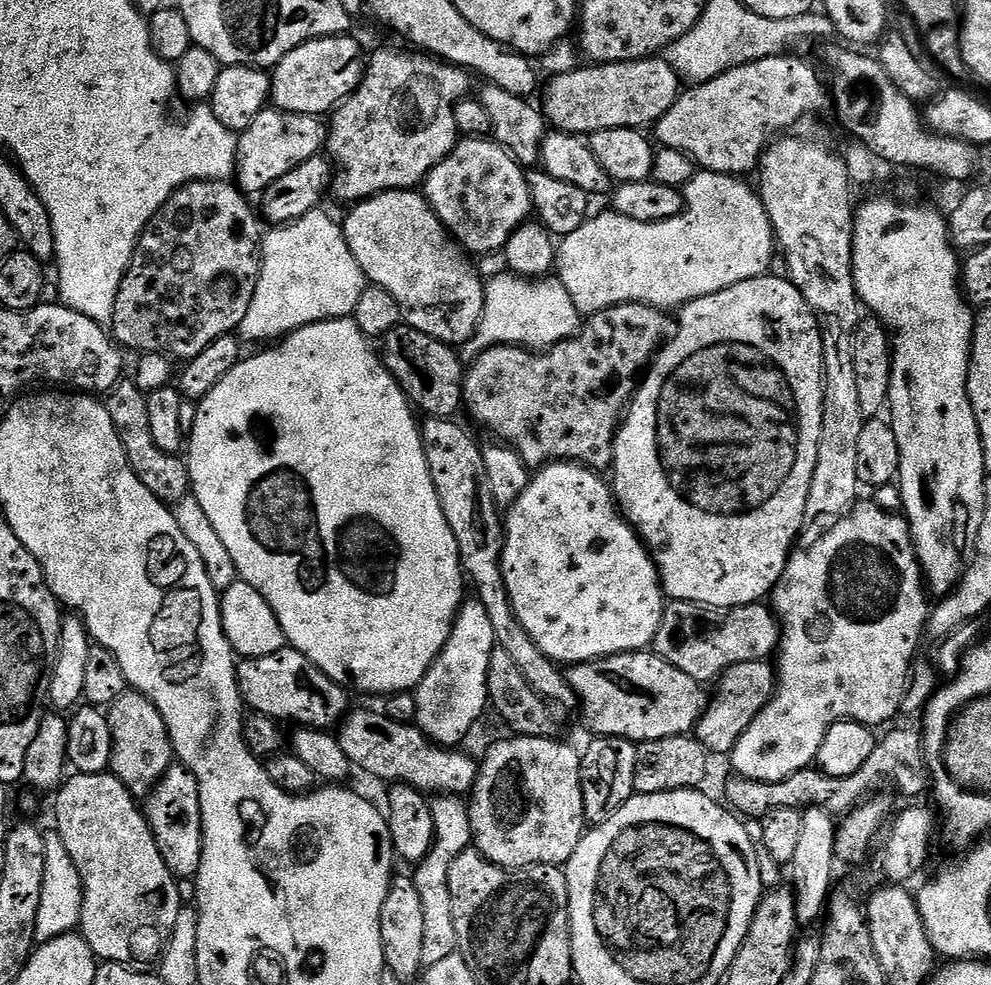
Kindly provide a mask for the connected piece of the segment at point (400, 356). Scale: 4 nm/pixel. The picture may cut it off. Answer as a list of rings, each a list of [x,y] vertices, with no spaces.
[[[403,322],[382,338],[382,344],[382,359],[388,372],[398,381],[409,401],[421,413],[425,412],[425,417],[452,418],[457,415],[456,411],[461,411],[466,364],[463,364],[465,361],[461,353],[453,345],[430,338],[430,334],[422,334],[422,330],[414,330]]]

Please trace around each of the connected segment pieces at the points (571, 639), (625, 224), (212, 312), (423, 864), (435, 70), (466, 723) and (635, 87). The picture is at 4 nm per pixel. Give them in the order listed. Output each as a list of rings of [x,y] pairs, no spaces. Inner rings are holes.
[[[553,462],[545,464],[529,479],[526,490],[507,509],[504,526],[504,549],[500,565],[506,582],[508,597],[512,603],[518,622],[536,639],[536,644],[551,660],[560,666],[588,664],[591,660],[602,660],[606,656],[617,656],[623,652],[643,652],[655,641],[658,630],[662,626],[662,618],[666,607],[664,588],[660,585],[660,571],[652,561],[652,556],[640,535],[632,529],[631,524],[624,519],[609,481],[604,480],[599,471],[586,468],[575,462]]]
[[[700,170],[697,171],[696,177],[690,183],[684,185],[682,189],[684,208],[676,217],[672,217],[666,221],[654,221],[653,223],[638,222],[632,218],[623,217],[622,214],[613,210],[606,210],[601,216],[593,215],[591,218],[585,220],[582,226],[578,226],[578,230],[574,230],[574,234],[563,237],[559,241],[554,269],[555,275],[562,282],[562,286],[566,286],[566,294],[570,294],[570,298],[574,298],[576,311],[585,317],[590,317],[596,312],[613,308],[619,304],[648,304],[651,308],[659,308],[661,310],[673,308],[673,310],[676,310],[685,304],[689,304],[692,300],[697,300],[710,294],[718,294],[738,282],[746,282],[750,278],[769,275],[774,257],[778,252],[776,234],[772,231],[772,223],[766,214],[763,202],[760,200],[759,191],[753,185],[751,188],[750,185],[744,183],[748,182],[735,176],[727,176],[721,172]]]
[[[195,180],[189,184],[183,184],[172,197],[165,202],[162,210],[153,218],[147,230],[141,234],[136,247],[136,253],[132,255],[132,261],[128,267],[128,273],[124,275],[122,286],[118,290],[118,298],[114,302],[114,314],[110,325],[111,335],[121,349],[133,348],[137,354],[148,353],[171,358],[173,361],[187,362],[202,354],[210,342],[218,338],[235,333],[240,327],[242,318],[246,318],[246,310],[250,310],[250,302],[254,302],[254,290],[262,279],[262,227],[261,217],[257,209],[248,205],[249,197],[241,192],[235,183],[227,180]]]
[[[436,794],[431,797],[430,803],[436,837],[433,839],[432,849],[414,868],[418,894],[422,897],[422,910],[426,913],[426,950],[422,950],[425,969],[434,966],[434,962],[442,962],[442,958],[450,958],[450,954],[457,951],[454,910],[450,910],[450,866],[454,866],[458,854],[474,844],[468,805],[461,797]]]
[[[376,52],[373,56],[371,53],[366,60],[364,81],[358,86],[354,95],[349,96],[339,108],[331,113],[332,125],[329,123],[326,128],[326,152],[335,168],[330,192],[338,199],[345,200],[345,205],[359,204],[360,201],[369,200],[372,196],[383,192],[406,192],[423,185],[424,180],[434,170],[434,166],[438,166],[438,162],[445,160],[457,146],[458,133],[454,122],[454,110],[456,105],[469,95],[469,73],[465,69],[457,68],[454,64],[446,64],[443,60],[433,58],[431,55],[412,52]]]
[[[475,598],[465,599],[460,606],[456,621],[452,624],[446,646],[440,651],[438,658],[422,678],[422,682],[414,689],[414,695],[416,695],[415,727],[433,744],[447,748],[463,745],[460,743],[471,734],[472,727],[483,718],[484,711],[489,711],[487,671],[490,669],[491,654],[497,647],[494,626],[490,626],[490,614],[486,614],[486,606],[482,606],[482,602]]]
[[[664,58],[647,60],[627,60],[624,64],[592,64],[588,68],[576,68],[556,76],[548,85],[543,85],[544,104],[542,111],[545,121],[553,129],[573,134],[591,134],[598,130],[615,128],[639,128],[641,130],[655,125],[674,106],[682,91],[682,77]]]

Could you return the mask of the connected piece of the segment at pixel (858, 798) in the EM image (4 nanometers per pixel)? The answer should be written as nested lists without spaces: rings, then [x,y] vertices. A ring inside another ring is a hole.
[[[896,728],[885,736],[881,735],[877,739],[874,754],[866,758],[866,766],[862,766],[862,770],[854,770],[854,774],[846,778],[834,778],[810,767],[798,770],[798,774],[790,774],[790,778],[782,778],[782,782],[758,782],[738,775],[733,775],[731,779],[724,788],[728,795],[727,803],[744,818],[763,818],[770,814],[770,810],[779,808],[825,808],[832,817],[843,818],[859,804],[863,804],[868,797],[887,789],[884,788],[887,784],[897,788],[904,796],[920,796],[930,788],[921,733],[911,732],[908,728]]]

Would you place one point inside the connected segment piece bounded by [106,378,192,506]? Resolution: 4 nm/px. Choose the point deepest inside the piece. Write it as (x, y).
(162, 472)

